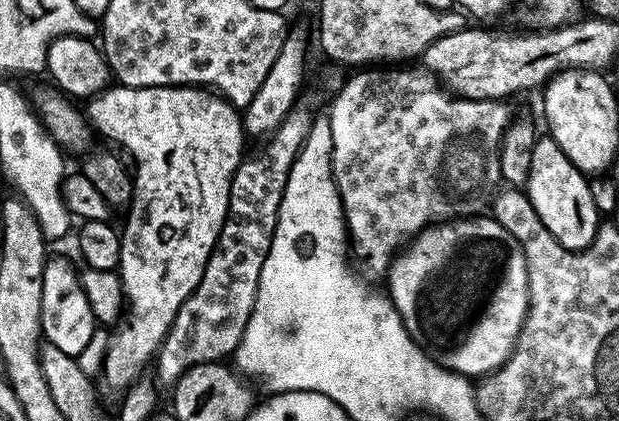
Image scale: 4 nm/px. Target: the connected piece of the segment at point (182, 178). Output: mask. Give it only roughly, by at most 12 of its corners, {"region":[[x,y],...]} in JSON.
{"region":[[112,84],[95,133],[136,161],[105,384],[153,361],[228,215],[241,111]]}

